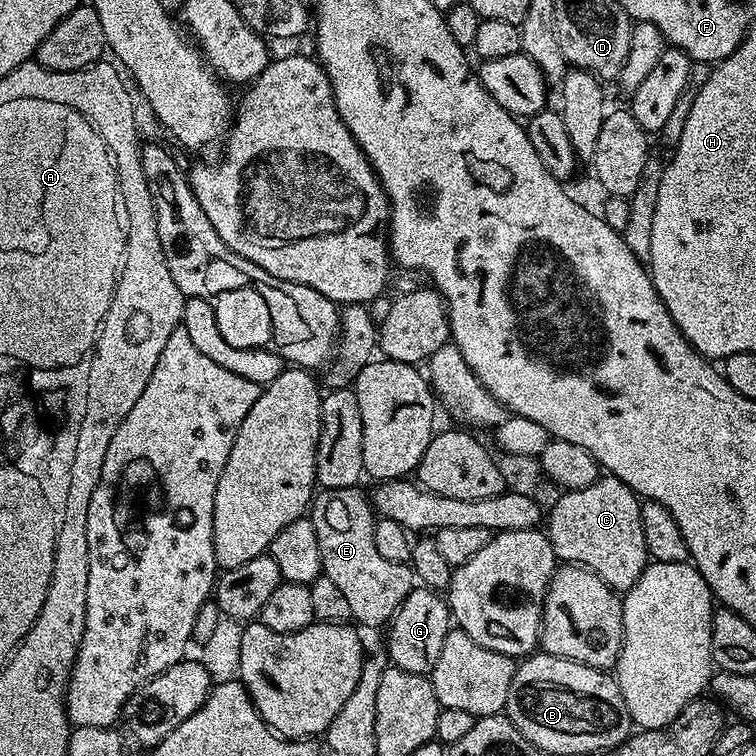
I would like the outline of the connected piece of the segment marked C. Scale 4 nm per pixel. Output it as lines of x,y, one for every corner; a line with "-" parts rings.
604,474
582,490
564,490
559,495
546,516
548,541
554,546
557,561
581,564
617,593
627,592
650,563
646,538
642,538
641,501
636,493
617,476

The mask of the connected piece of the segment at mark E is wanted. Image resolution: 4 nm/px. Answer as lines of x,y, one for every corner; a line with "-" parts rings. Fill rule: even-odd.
357,486
317,491
312,497
310,519
314,531
318,533
318,550
322,550
322,575
336,583
338,591
347,599
352,620
357,625
365,624
368,628
383,629
396,615
396,611
412,589
417,587
418,581
415,571
407,563
387,561
375,548
375,526
378,517
372,507
369,493
363,492
362,489
363,487

